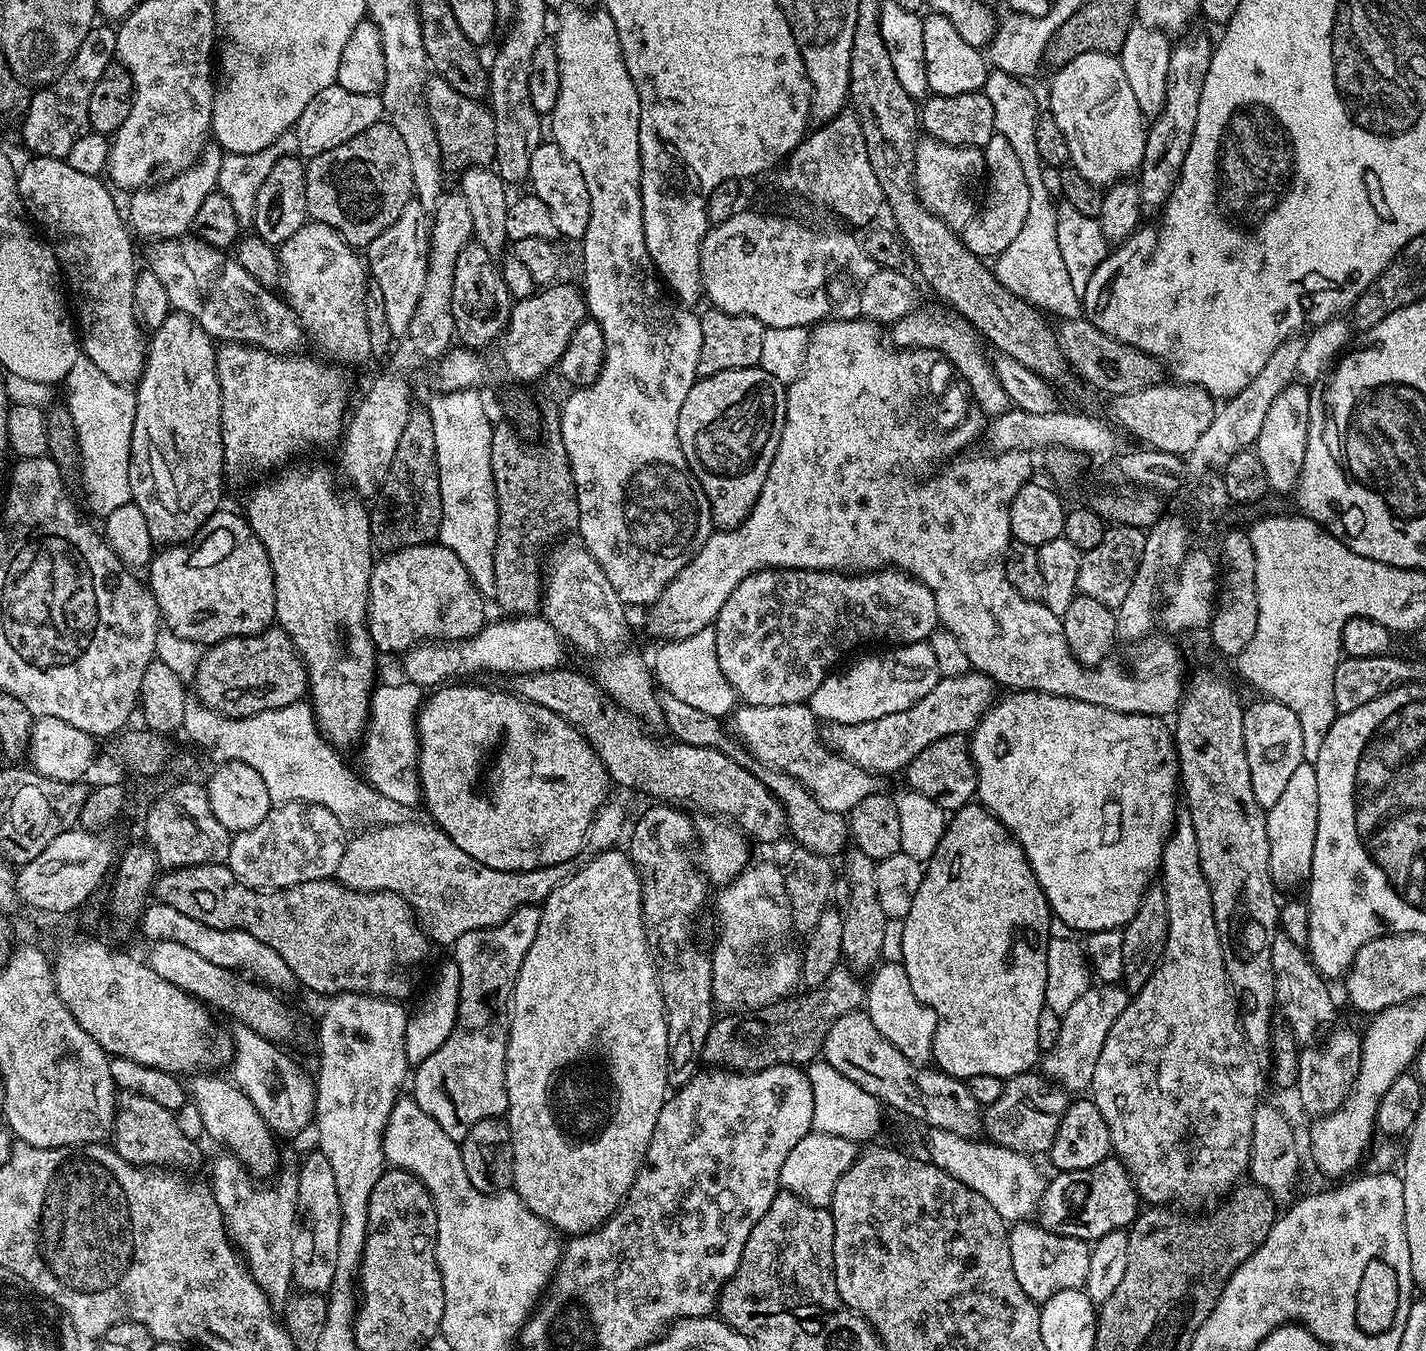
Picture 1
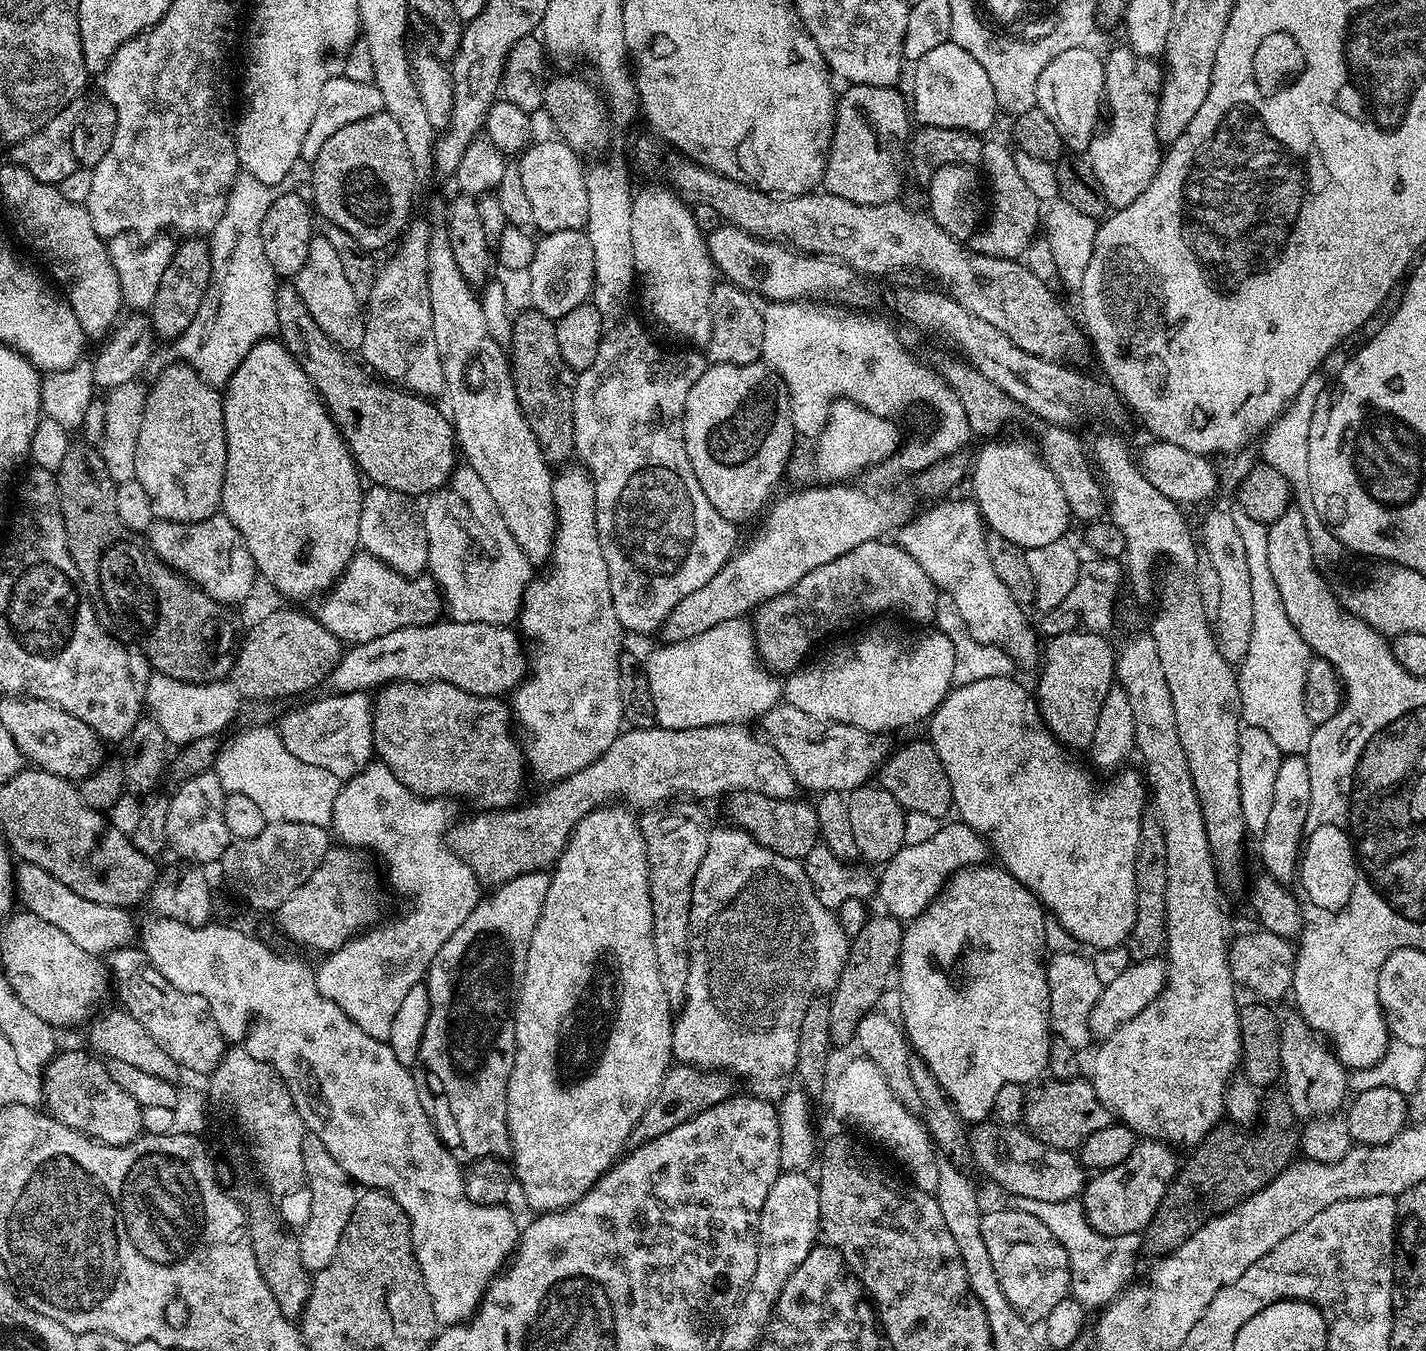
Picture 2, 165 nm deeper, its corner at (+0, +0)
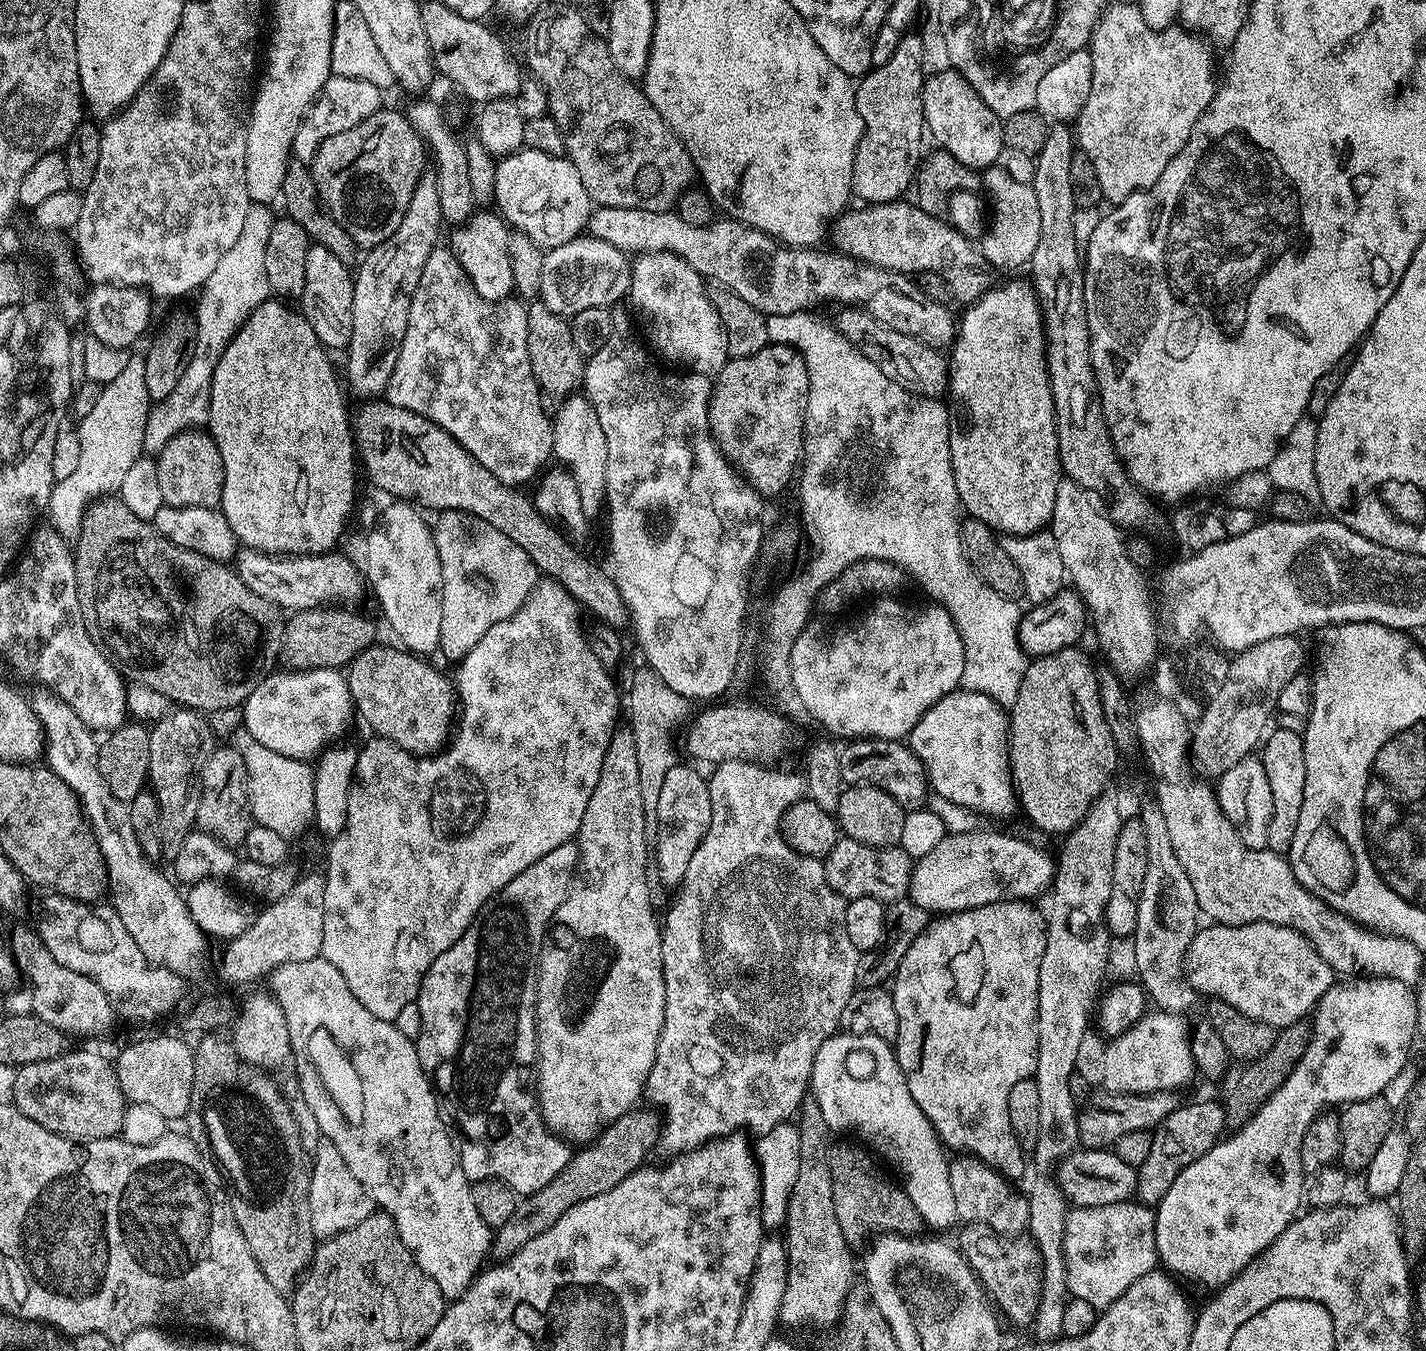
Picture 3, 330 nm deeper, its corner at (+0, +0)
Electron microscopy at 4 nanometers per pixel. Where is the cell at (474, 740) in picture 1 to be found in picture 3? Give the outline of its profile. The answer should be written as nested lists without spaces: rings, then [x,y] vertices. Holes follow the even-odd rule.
[[[381,642],[373,643],[362,650],[347,665],[346,679],[352,695],[355,711],[369,724],[375,735],[394,742],[411,756],[435,756],[449,743],[454,731],[454,717],[458,712],[458,697],[453,681],[448,680],[436,668],[427,664],[427,659],[413,654],[403,647],[387,648]]]

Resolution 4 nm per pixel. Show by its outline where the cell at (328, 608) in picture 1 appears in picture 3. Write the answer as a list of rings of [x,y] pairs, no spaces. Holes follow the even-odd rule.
[[[276,298],[259,304],[218,358],[218,366],[214,366],[214,378],[210,386],[206,431],[216,444],[222,460],[222,494],[218,508],[223,512],[226,522],[230,522],[230,530],[236,535],[237,541],[245,548],[266,552],[269,556],[319,556],[333,551],[331,548],[339,542],[340,535],[348,524],[348,515],[351,514],[352,503],[356,500],[358,453],[350,414],[348,416],[344,410],[340,384],[336,381],[336,372],[332,369],[331,362],[328,361],[329,353],[314,334],[305,316],[296,310],[291,312],[284,304],[287,303]]]

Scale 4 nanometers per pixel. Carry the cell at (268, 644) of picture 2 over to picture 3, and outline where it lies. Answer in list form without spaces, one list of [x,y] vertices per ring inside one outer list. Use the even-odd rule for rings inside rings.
[[[325,606],[291,613],[282,624],[279,663],[284,663],[285,669],[297,672],[311,668],[340,670],[351,664],[358,653],[377,639],[375,626],[367,624],[362,613],[352,611],[356,610],[348,606]]]

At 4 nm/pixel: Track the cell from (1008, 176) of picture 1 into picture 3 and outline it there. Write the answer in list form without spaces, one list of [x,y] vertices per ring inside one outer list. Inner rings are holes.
[[[1002,166],[983,169],[982,184],[988,191],[987,203],[990,205],[990,219],[984,234],[978,241],[980,253],[993,269],[1020,268],[1031,265],[1032,255],[1036,249],[1036,239],[1040,237],[1042,214],[1038,206],[1038,194],[1034,194],[1031,184],[1018,182],[1010,178]]]

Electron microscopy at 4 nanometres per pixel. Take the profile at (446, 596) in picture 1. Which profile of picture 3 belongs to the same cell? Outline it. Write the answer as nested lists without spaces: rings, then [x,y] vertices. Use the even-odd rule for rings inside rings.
[[[241,547],[234,557],[234,571],[236,575],[240,576],[242,582],[249,588],[255,596],[260,596],[264,600],[269,600],[271,604],[276,605],[277,609],[285,610],[289,613],[304,612],[307,608],[322,608],[325,606],[352,606],[355,605],[355,600],[363,594],[364,588],[366,592],[366,576],[363,571],[352,560],[347,560],[346,557],[340,556],[337,560],[331,560],[333,557],[328,554],[321,554],[319,556],[269,556],[266,552],[256,552],[252,548]]]

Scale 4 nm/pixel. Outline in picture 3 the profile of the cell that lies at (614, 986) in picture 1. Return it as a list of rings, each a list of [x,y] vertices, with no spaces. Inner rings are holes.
[[[627,726],[617,727],[612,736],[612,744],[606,750],[606,758],[602,758],[602,774],[598,786],[594,786],[594,794],[590,794],[590,802],[586,802],[586,814],[582,814],[580,831],[574,837],[574,843],[580,849],[578,875],[568,889],[564,901],[558,906],[555,917],[546,933],[546,939],[540,946],[540,958],[536,970],[536,1066],[534,1069],[534,1091],[540,1110],[540,1119],[544,1121],[549,1132],[565,1142],[577,1140],[584,1146],[596,1140],[605,1128],[618,1118],[628,1115],[637,1106],[636,1099],[646,1092],[648,1075],[654,1066],[654,1058],[658,1050],[658,1038],[662,1034],[662,1022],[666,1014],[666,982],[662,970],[662,924],[656,920],[656,912],[652,909],[652,888],[648,885],[650,872],[650,840],[644,837],[644,819],[646,813],[642,802],[642,789],[638,786],[638,754],[634,746],[634,734]]]

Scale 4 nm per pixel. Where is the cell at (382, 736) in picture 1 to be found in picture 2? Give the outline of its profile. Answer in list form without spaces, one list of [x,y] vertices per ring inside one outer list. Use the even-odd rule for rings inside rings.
[[[347,692],[341,696],[321,695],[321,700],[312,700],[301,708],[292,708],[280,720],[278,731],[286,750],[307,764],[330,770],[343,782],[358,775],[368,764],[373,763],[372,746],[372,700],[368,692]]]

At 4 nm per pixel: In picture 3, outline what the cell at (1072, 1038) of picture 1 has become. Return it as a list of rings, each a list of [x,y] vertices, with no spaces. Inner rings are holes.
[[[1270,922],[1253,924],[1209,923],[1201,927],[1185,954],[1183,975],[1193,990],[1204,998],[1230,1002],[1234,1010],[1242,1010],[1246,1018],[1266,1022],[1274,1029],[1285,1028],[1305,1019],[1313,1011],[1327,988],[1334,983],[1334,969],[1314,950],[1302,934]]]

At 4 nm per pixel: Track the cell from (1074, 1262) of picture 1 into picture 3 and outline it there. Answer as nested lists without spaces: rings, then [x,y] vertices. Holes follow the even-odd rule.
[[[965,1223],[960,1232],[958,1251],[967,1260],[977,1280],[986,1289],[987,1295],[996,1299],[999,1315],[1012,1324],[1031,1325],[1036,1318],[1044,1263],[1036,1242],[1031,1238],[1013,1238],[1008,1234],[993,1232],[991,1228]]]

